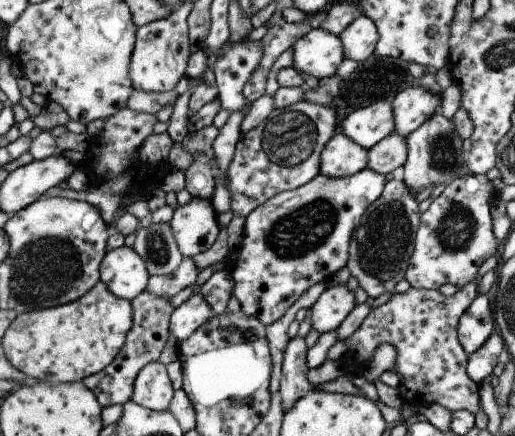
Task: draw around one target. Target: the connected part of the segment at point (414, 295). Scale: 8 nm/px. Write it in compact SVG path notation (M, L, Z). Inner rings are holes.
M473 281L451 296L443 296L438 290L419 290L416 288L409 288L399 294L394 293L386 303L372 308L360 327L357 327L352 335L342 340L345 350L348 351L348 357L352 359L354 365L360 367L360 363L365 363L365 367L367 361L370 361L374 349L381 343L388 343L395 351L395 361L391 370L398 376L399 386L405 396L418 396L422 405L436 404L449 412L466 410L474 416L480 405L477 384L465 372L467 356L457 338L457 323L458 318L467 310L475 296Z

